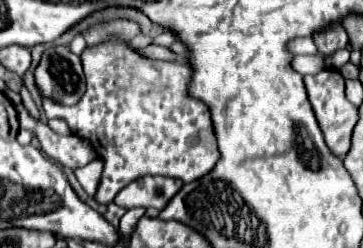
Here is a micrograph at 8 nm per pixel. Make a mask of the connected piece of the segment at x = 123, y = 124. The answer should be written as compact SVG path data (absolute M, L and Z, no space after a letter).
M109 39L103 43L97 43L93 47L85 47L81 53L85 79L87 79L87 91L83 99L77 105L61 105L49 97L45 97L41 91L41 103L47 119L61 117L69 123L71 133L77 137L89 139L95 147L97 155L103 159L105 169L101 177L101 185L97 189L95 199L103 205L111 203L113 197L131 181L145 177L145 175L169 175L183 179L183 183L191 183L203 175L207 175L219 161L221 153L217 149L217 137L213 131L211 111L205 103L199 99L193 99L189 95L189 83L193 77L193 69L183 63L175 61L159 61L149 59L141 55L137 49L133 49L125 39Z

